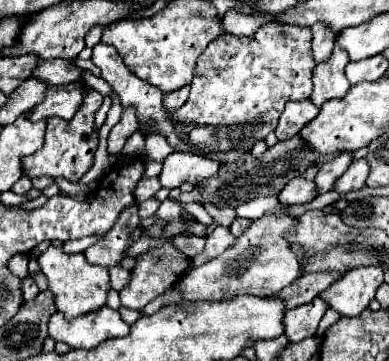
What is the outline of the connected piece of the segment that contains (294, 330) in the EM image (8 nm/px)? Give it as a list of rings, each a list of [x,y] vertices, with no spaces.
[[[315,297],[311,303],[289,309],[285,313],[285,335],[289,337],[289,341],[301,341],[305,337],[313,337],[327,309],[329,305],[321,297]]]

